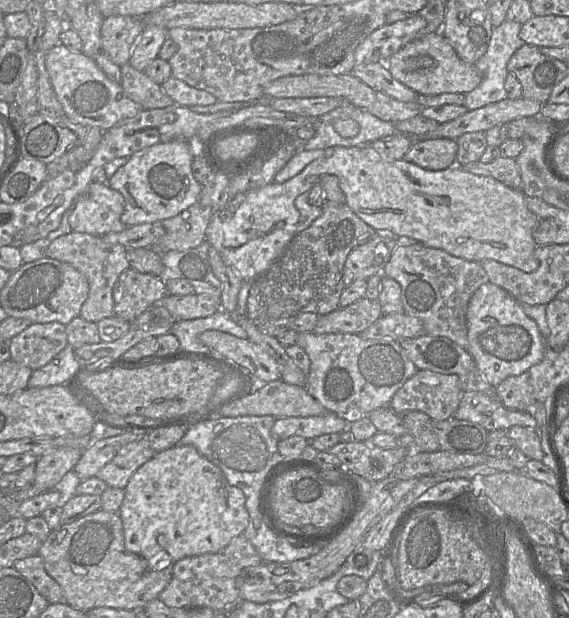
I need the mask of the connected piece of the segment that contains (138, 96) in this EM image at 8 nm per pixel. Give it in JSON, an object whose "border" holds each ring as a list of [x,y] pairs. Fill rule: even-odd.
{"border":[[[129,63],[120,66],[122,89],[144,110],[172,106],[174,101],[162,90],[161,86],[147,76],[144,71],[133,68]]]}

